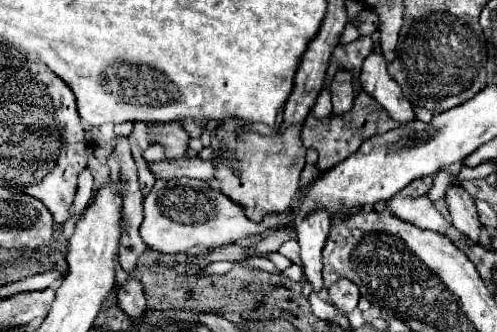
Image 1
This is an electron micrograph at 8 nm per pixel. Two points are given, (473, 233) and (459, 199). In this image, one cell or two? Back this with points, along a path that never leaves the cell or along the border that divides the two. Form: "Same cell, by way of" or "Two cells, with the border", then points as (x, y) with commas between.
Same cell, by way of (465, 216)

